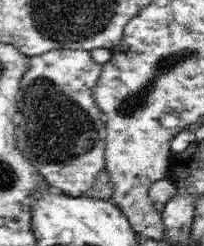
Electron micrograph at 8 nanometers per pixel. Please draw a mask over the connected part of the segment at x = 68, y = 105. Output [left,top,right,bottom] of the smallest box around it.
[16,49,106,197]

